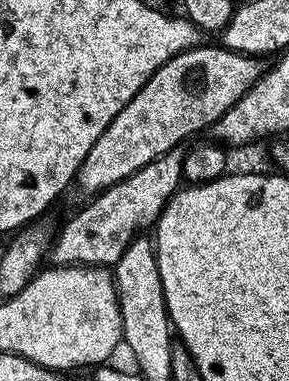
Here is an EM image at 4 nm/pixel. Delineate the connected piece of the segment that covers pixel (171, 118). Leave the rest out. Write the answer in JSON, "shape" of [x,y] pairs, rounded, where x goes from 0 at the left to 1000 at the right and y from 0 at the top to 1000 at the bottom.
{"shape":[[[671,118],[651,134],[626,134],[606,150],[578,157],[529,199],[498,218],[439,265],[439,276],[422,286],[412,304],[412,333],[419,323],[419,407],[391,396],[391,352],[388,341],[370,341],[346,354],[315,381],[301,412],[280,425],[277,444],[260,462],[263,488],[280,488],[298,501],[298,514],[318,517],[353,501],[391,491],[419,470],[453,465],[464,451],[457,436],[446,438],[446,415],[488,417],[491,430],[529,425],[554,407],[581,407],[602,394],[609,375],[626,375],[637,365],[664,367],[678,344],[696,344],[706,333],[734,336],[765,315],[768,307],[820,273],[848,241],[862,236],[865,223],[900,197],[910,194],[910,176],[900,176],[893,157],[872,144],[830,144],[810,134],[789,134],[775,118],[751,123],[692,123]]]}

